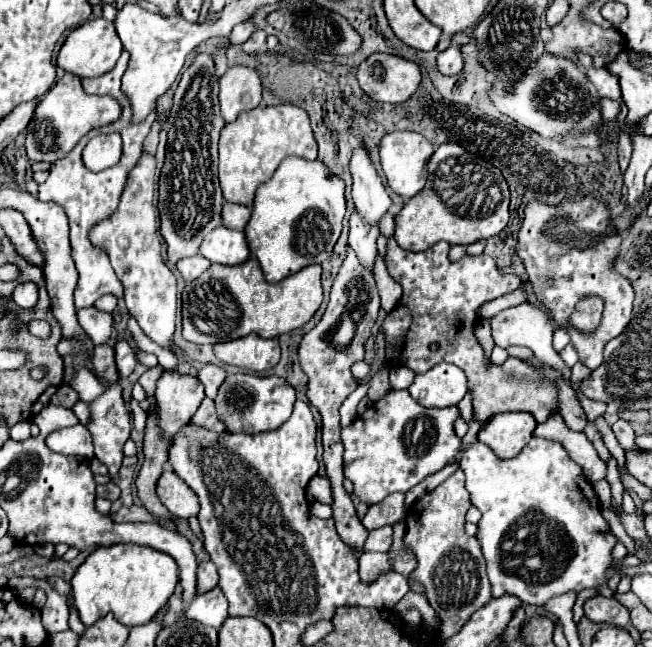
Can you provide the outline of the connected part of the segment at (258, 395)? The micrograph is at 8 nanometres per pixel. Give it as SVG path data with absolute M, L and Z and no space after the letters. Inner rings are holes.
M236 373L226 377L222 389L218 389L214 405L218 409L218 419L226 425L228 433L262 433L284 425L290 419L294 401L294 387L282 377L252 377L250 373Z

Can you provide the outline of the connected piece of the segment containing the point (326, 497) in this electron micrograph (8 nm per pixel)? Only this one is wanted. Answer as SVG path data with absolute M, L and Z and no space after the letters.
M316 475L310 485L308 485L308 491L312 493L312 497L320 503L326 503L326 505L332 505L332 489L330 489L330 481Z

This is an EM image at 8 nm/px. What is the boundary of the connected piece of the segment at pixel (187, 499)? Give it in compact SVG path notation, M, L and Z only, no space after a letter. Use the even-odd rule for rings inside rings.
M166 469L162 473L162 477L158 479L156 493L174 517L188 519L188 517L196 515L200 509L196 493L184 481L180 481L180 477L170 469Z

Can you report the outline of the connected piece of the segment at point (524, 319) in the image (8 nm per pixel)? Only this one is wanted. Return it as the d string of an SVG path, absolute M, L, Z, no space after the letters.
M522 303L522 305L516 305L516 307L510 307L510 309L504 309L500 311L498 315L494 315L490 319L490 327L492 327L492 339L498 347L506 349L510 345L522 345L522 347L528 347L532 349L532 353L548 367L552 369L558 369L562 373L562 377L566 379L568 385L572 385L570 381L570 367L562 361L562 357L552 349L552 333L554 333L554 323L550 321L550 317L538 309L538 307L532 307L528 303Z

